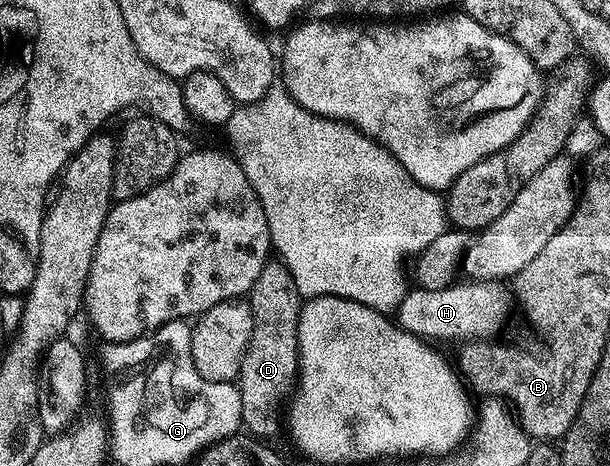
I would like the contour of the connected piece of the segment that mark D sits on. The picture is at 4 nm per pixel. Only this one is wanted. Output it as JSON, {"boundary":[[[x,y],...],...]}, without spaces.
{"boundary":[[[268,262],[257,274],[257,282],[253,282],[249,293],[249,303],[253,310],[253,334],[249,346],[245,350],[245,358],[241,362],[241,370],[237,377],[237,387],[241,394],[241,414],[243,428],[252,437],[267,438],[279,432],[279,411],[284,411],[283,399],[292,395],[299,375],[299,310],[301,297],[289,270],[281,262]]]}

